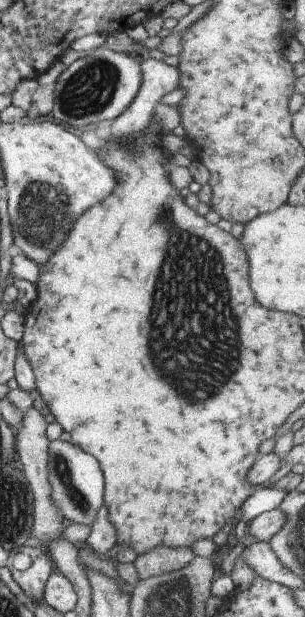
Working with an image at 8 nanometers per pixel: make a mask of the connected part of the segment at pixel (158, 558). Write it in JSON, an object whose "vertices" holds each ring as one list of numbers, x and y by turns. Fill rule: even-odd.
{"vertices":[[158,546,152,552,137,556,133,564,137,578,139,580,148,580,152,576,162,576,162,574,183,569,194,558,194,554,189,548]]}

